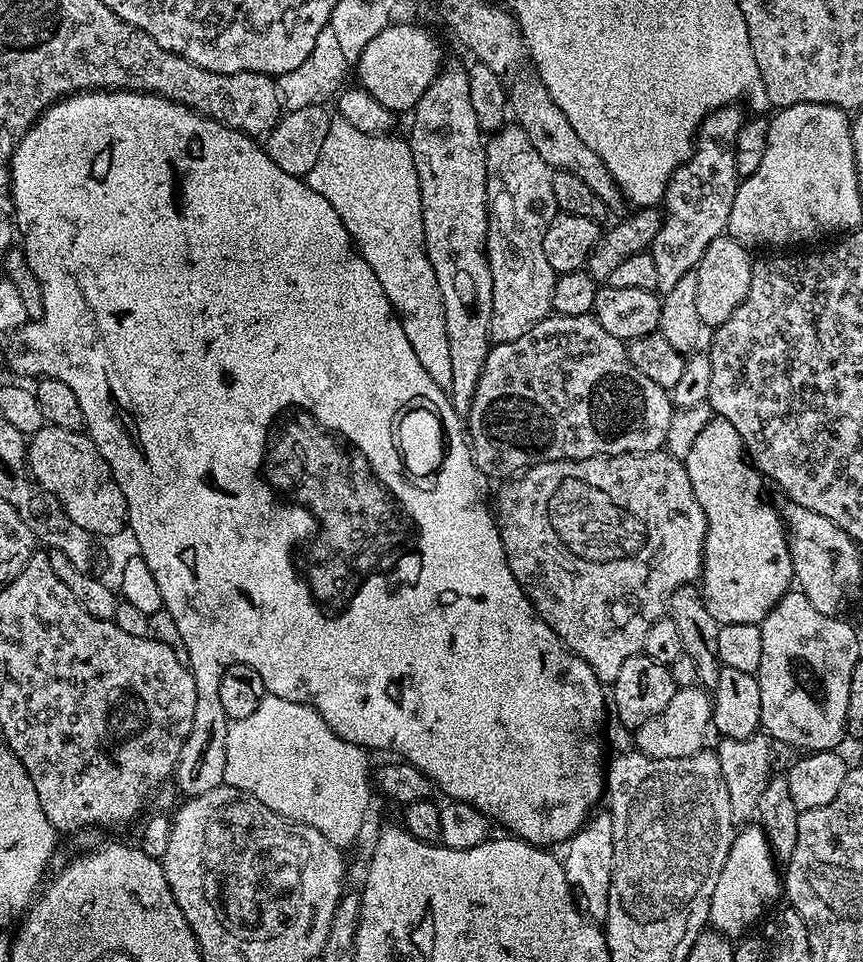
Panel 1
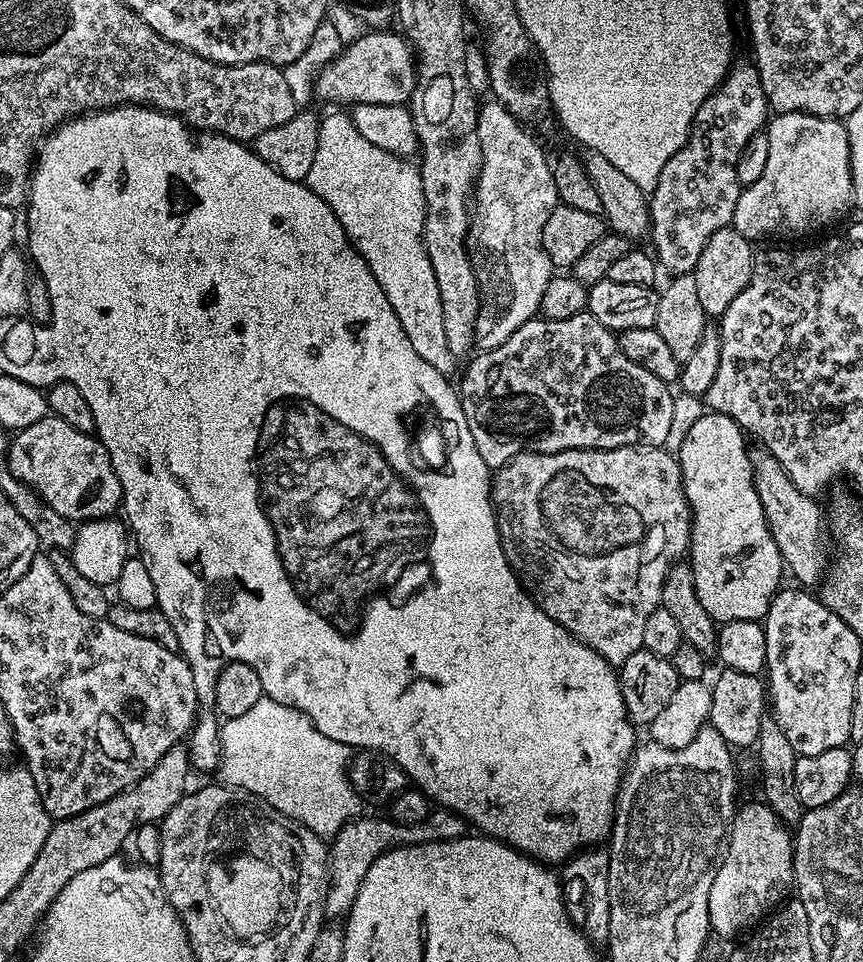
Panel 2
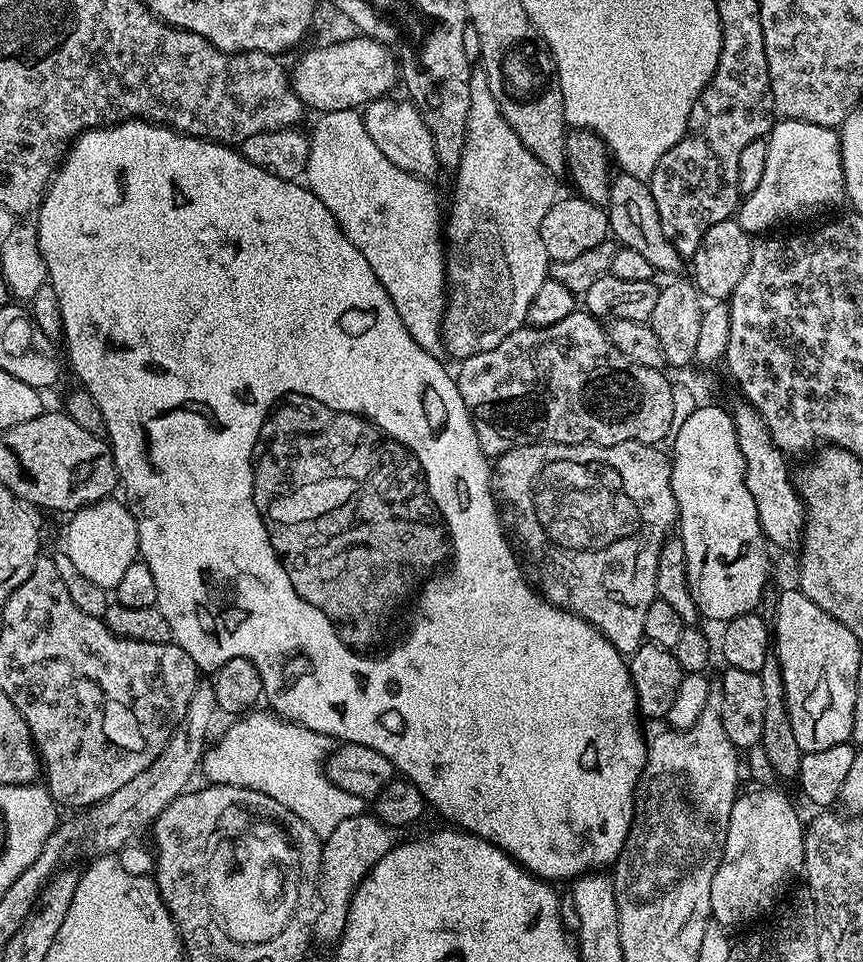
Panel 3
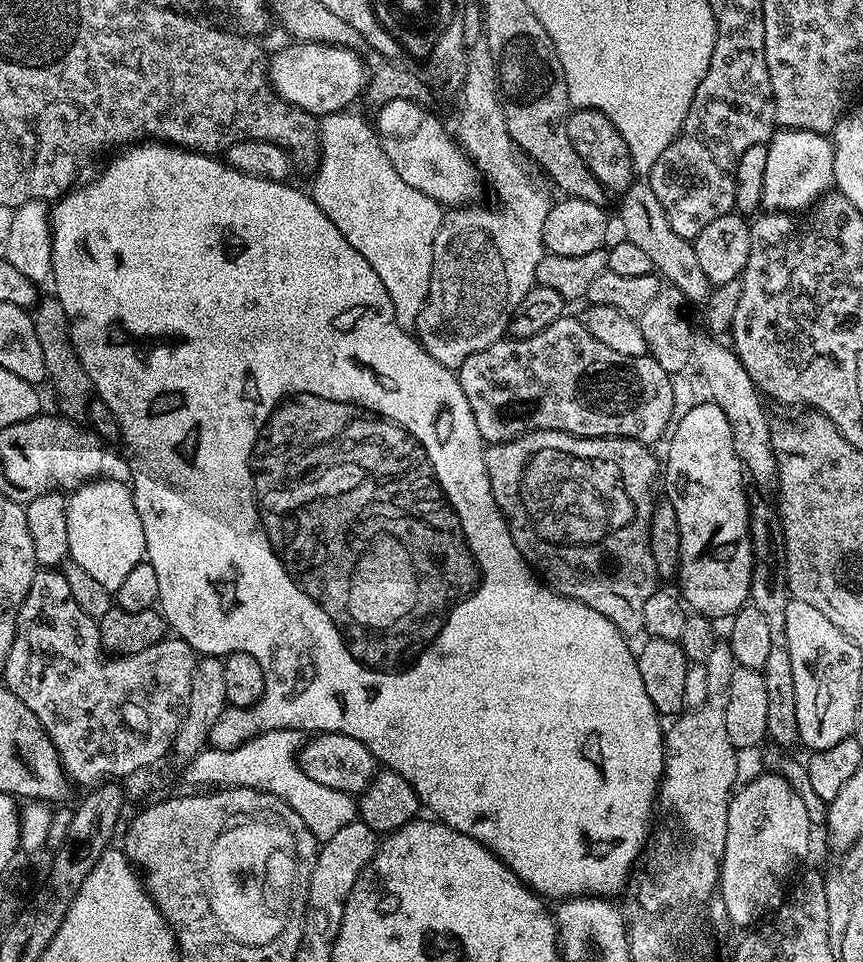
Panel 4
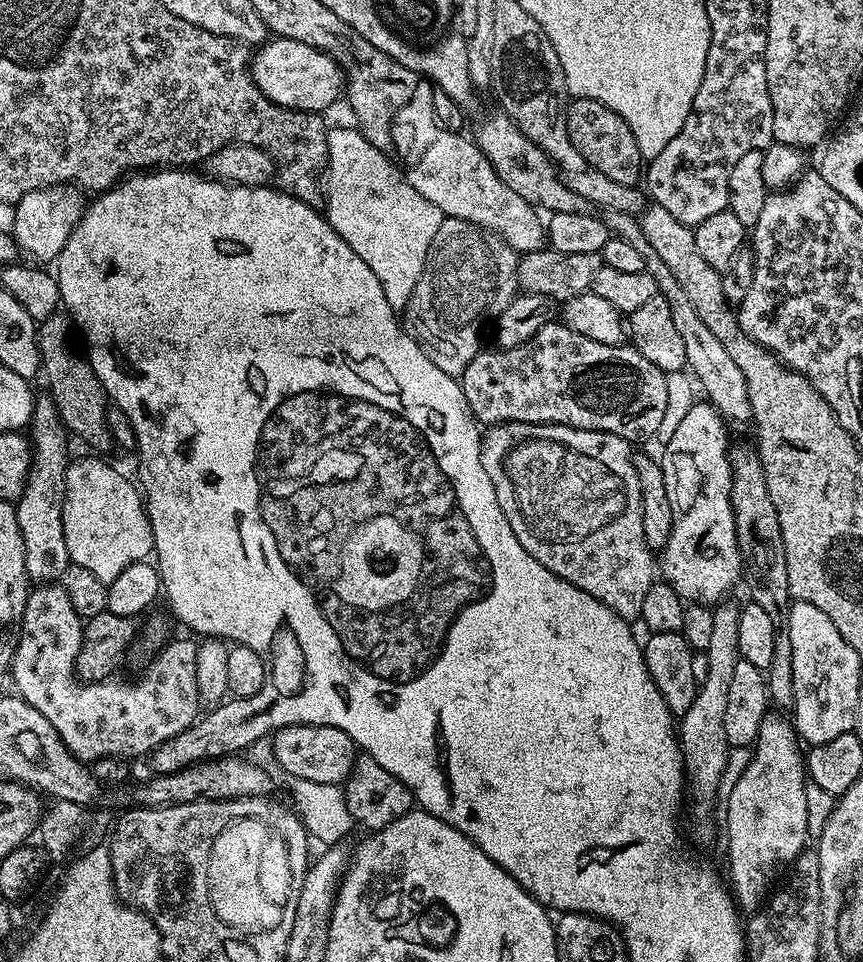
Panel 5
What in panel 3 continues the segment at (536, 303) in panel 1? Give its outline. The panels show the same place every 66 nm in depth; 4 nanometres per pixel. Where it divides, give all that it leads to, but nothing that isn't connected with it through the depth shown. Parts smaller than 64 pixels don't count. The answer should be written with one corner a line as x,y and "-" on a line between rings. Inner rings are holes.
483,70
473,71
470,78
470,114
466,118
464,149
454,175
456,193
452,196
452,209
446,212
446,280
450,291
446,296
442,335
447,355
463,358
494,350
498,342
525,327
530,304
550,276
550,261
546,246
542,246
540,227
546,210
558,199
557,181
522,146
522,138
514,134
498,102
494,102
488,75

